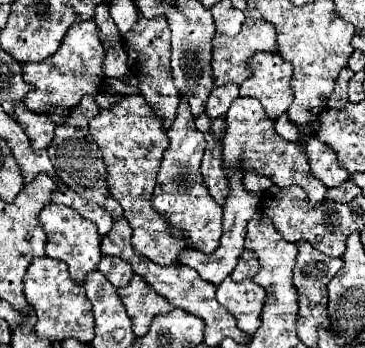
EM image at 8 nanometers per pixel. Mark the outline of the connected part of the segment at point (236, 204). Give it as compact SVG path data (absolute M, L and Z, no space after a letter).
M225 171L225 177L229 181L229 195L225 199L225 205L223 205L223 237L221 237L221 245L217 247L217 251L213 251L211 254L204 254L200 251L189 249L189 251L183 251L181 257L179 257L179 263L183 265L189 265L193 267L205 281L213 283L213 285L219 285L225 277L231 275L231 271L235 269L241 253L243 253L243 241L245 241L245 225L247 221L261 209L261 195L259 193L249 193L245 191L243 187L243 179L237 179L237 175L229 175L229 171Z

